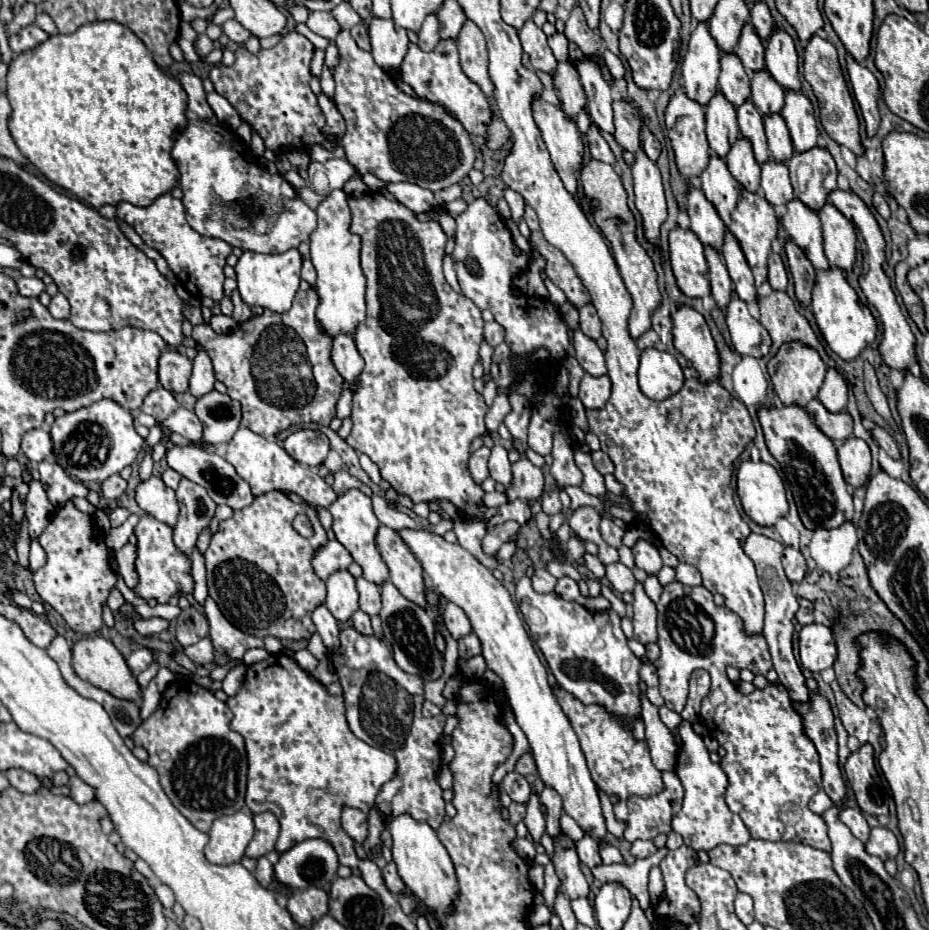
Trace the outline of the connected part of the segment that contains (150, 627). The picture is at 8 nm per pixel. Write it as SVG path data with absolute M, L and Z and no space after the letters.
M137 618L137 620L133 622L133 628L135 628L139 634L143 634L143 636L163 632L163 630L167 630L167 626L169 626L169 622L163 620L163 618Z

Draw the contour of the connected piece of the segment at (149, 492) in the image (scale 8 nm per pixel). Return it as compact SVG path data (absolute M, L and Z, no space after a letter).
M153 476L137 486L137 504L157 518L159 522L165 522L169 528L175 528L179 518L179 504L175 498L175 492L163 484L161 478Z

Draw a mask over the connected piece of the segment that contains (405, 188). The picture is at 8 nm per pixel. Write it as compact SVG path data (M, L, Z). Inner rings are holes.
M397 182L397 184L389 184L387 190L403 204L407 204L407 208L411 208L413 212L429 212L435 210L439 204L433 198L431 190L425 190L417 184L411 182Z

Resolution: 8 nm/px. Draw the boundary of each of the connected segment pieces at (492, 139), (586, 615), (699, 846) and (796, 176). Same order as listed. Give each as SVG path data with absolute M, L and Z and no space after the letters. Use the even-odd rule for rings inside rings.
M493 114L493 122L489 124L489 132L487 132L487 146L491 150L497 150L509 140L509 136L511 134L507 132L507 126Z
M523 576L519 580L515 598L517 598L519 610L521 610L527 626L529 626L531 640L535 640L535 644L543 652L543 656L545 656L555 680L561 684L561 688L565 688L569 694L579 698L583 704L603 704L611 714L625 718L625 720L633 720L641 712L641 702L639 702L641 660L629 650L627 640L623 636L623 630L621 630L621 618L617 612L613 612L613 610L591 612L577 602L563 600L555 592L537 594L527 576Z
M683 720L683 724L679 726L679 736L681 736L681 746L679 746L679 754L677 754L677 776L685 788L685 798L683 798L683 808L673 816L671 826L673 832L681 834L685 844L689 848L693 848L695 852L709 852L719 844L729 844L729 846L741 846L747 844L751 840L747 826L743 824L743 820L733 814L725 800L723 794L729 786L727 782L727 774L721 770L719 764L715 764L709 758L709 750L705 748L701 736L697 736L691 728L691 724L687 720Z
M813 146L807 152L793 152L789 176L795 198L803 200L813 210L819 210L825 204L827 192L837 188L837 164L823 146Z

